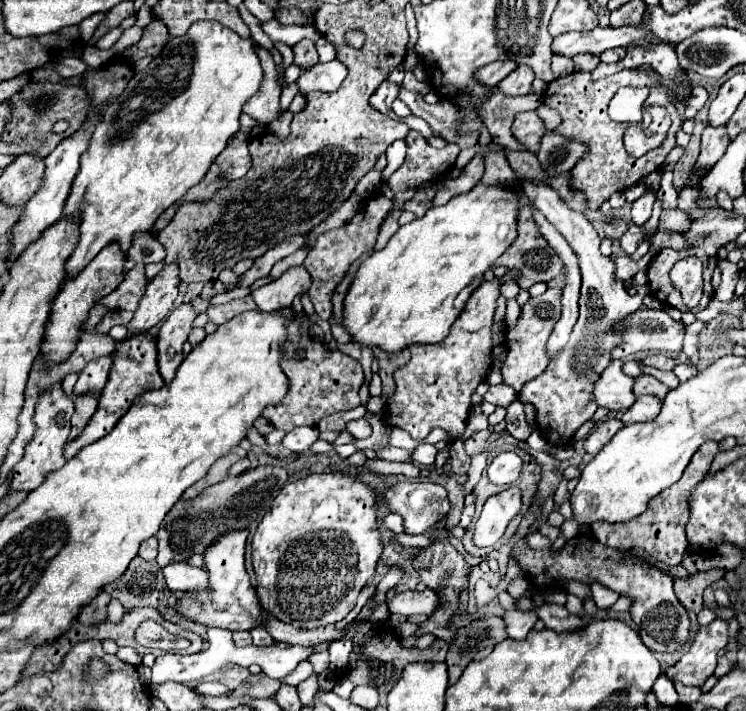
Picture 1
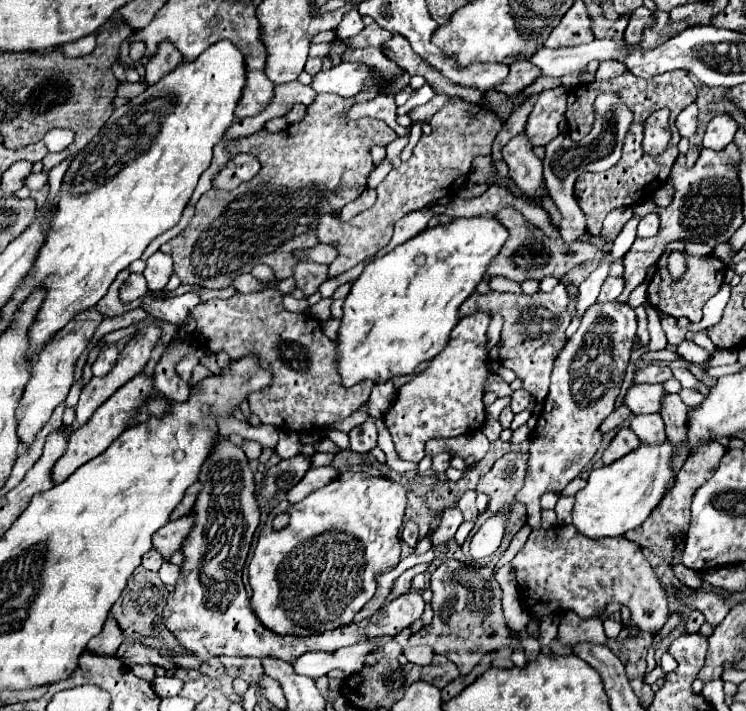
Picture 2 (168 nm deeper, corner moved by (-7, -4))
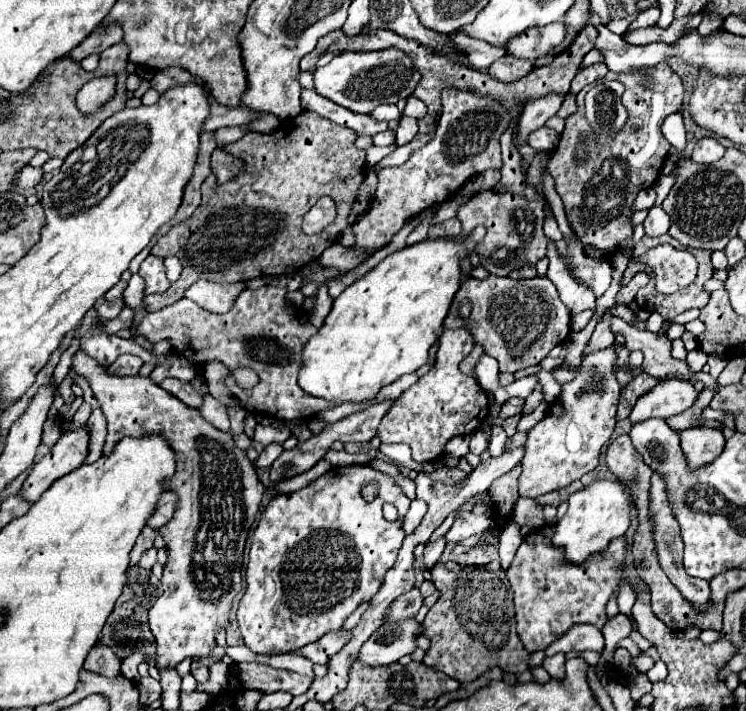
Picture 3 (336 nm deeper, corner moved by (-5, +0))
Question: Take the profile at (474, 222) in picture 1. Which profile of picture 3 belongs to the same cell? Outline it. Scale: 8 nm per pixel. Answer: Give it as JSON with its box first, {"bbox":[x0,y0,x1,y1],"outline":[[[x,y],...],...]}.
{"bbox":[299,226,487,404],"outline":[[[477,226],[469,236],[461,238],[461,240],[457,240],[457,238],[435,238],[435,240],[427,238],[427,240],[417,242],[417,244],[413,244],[413,246],[405,246],[403,250],[397,250],[397,252],[389,254],[389,256],[387,256],[385,260],[381,260],[373,270],[369,270],[369,272],[367,272],[365,276],[361,276],[359,280],[355,280],[351,286],[347,286],[347,288],[341,292],[341,296],[335,298],[333,308],[331,308],[329,316],[325,318],[323,328],[307,342],[307,346],[305,346],[305,350],[303,350],[303,360],[305,360],[305,362],[303,362],[303,368],[301,368],[301,374],[299,374],[299,386],[301,386],[307,394],[311,394],[311,396],[321,396],[321,398],[325,398],[325,400],[333,400],[335,404],[361,402],[361,400],[373,398],[373,396],[379,392],[379,388],[383,388],[383,386],[395,382],[399,376],[411,374],[411,372],[415,372],[417,368],[421,368],[423,364],[427,364],[429,348],[437,342],[437,334],[439,334],[439,330],[443,330],[443,320],[445,320],[445,316],[449,314],[449,306],[451,306],[451,302],[453,302],[453,294],[455,294],[457,288],[461,286],[461,274],[463,274],[463,272],[461,272],[461,266],[459,266],[459,264],[461,264],[465,258],[469,258],[469,256],[473,254],[475,244],[481,242],[481,238],[485,236],[485,232],[487,232],[487,230],[485,230],[483,226]]]}

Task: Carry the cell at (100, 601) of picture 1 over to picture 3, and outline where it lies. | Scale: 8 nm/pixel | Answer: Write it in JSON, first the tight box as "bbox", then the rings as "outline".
{"bbox":[83,642,121,678],"outline":[[[97,642],[91,648],[91,652],[89,652],[83,668],[113,678],[113,676],[119,676],[119,666],[121,666],[121,662],[117,660],[115,652],[111,648],[107,648],[107,646],[103,646],[103,644]]]}

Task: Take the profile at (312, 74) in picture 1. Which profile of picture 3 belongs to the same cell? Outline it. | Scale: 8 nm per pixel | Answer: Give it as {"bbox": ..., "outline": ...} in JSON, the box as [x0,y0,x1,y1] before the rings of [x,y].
{"bbox":[313,48,419,114],"outline":[[[397,48],[381,52],[343,52],[327,66],[317,68],[313,72],[313,82],[321,96],[347,110],[369,114],[379,104],[397,104],[401,98],[407,98],[419,82],[419,72],[407,62],[407,54]]]}

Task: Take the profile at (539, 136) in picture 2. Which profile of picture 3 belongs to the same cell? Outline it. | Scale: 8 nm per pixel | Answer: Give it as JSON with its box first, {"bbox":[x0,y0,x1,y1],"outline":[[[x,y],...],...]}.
{"bbox":[529,126,559,152],"outline":[[[543,126],[541,130],[529,134],[529,146],[535,148],[537,152],[539,150],[547,150],[547,152],[555,150],[557,148],[557,140],[559,140],[559,134],[555,130],[547,128],[547,126]]]}

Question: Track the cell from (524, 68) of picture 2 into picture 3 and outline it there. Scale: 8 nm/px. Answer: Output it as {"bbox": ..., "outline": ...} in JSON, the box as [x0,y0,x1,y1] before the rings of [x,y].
{"bbox":[487,56,533,82],"outline":[[[505,56],[505,58],[497,60],[495,64],[491,64],[491,68],[487,72],[495,80],[515,82],[515,80],[523,78],[525,74],[529,74],[531,70],[533,70],[533,62],[531,60],[521,60],[521,58],[515,58],[515,56]]]}

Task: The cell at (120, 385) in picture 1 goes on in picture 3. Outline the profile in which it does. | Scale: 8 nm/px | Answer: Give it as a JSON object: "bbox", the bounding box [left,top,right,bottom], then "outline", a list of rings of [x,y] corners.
{"bbox":[21,426,91,502],"outline":[[[87,426],[67,430],[57,444],[33,466],[33,472],[23,482],[21,494],[29,502],[37,502],[41,494],[61,476],[79,468],[89,454],[91,432]]]}

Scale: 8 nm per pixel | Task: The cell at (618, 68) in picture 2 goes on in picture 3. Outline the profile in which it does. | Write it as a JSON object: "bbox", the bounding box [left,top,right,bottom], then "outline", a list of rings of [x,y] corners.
{"bbox":[569,62,609,96],"outline":[[[597,62],[597,64],[589,66],[589,68],[583,68],[583,70],[577,72],[577,76],[573,78],[569,92],[575,96],[583,86],[593,84],[593,82],[597,82],[597,80],[603,80],[607,72],[609,72],[609,68],[605,68],[605,62]]]}

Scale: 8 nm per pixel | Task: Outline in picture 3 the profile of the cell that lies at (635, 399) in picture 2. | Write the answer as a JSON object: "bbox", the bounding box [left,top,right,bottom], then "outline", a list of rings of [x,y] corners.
{"bbox":[629,380,699,424],"outline":[[[661,380],[645,396],[639,396],[629,418],[635,424],[637,420],[647,420],[647,418],[653,418],[653,416],[669,418],[673,414],[681,414],[683,410],[693,406],[697,394],[699,392],[693,388],[691,382]]]}

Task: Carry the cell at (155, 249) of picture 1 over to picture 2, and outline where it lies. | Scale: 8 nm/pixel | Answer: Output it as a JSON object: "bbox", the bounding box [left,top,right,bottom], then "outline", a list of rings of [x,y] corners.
{"bbox":[143,252,173,292],"outline":[[[155,252],[149,260],[147,260],[147,268],[143,272],[145,280],[147,280],[147,288],[151,292],[161,292],[165,290],[169,278],[173,274],[173,260],[167,254]]]}

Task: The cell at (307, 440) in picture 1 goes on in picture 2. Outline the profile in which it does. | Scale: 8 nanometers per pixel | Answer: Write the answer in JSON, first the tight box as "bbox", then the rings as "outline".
{"bbox":[275,432,301,458],"outline":[[[281,432],[279,442],[275,446],[275,454],[279,458],[291,458],[291,456],[299,454],[299,450],[301,450],[301,442],[299,442],[297,434],[295,432]]]}

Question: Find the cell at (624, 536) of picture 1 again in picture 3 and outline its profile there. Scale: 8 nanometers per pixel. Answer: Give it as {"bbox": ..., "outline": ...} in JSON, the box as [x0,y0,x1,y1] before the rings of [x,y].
{"bbox":[681,428,725,470],"outline":[[[687,428],[681,432],[681,450],[689,464],[689,470],[711,464],[725,446],[721,430],[713,428]]]}

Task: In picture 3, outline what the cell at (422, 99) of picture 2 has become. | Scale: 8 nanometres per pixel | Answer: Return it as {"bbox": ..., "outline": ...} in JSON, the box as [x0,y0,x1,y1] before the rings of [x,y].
{"bbox":[371,104,401,120],"outline":[[[381,104],[371,114],[375,114],[377,120],[397,120],[397,118],[401,118],[401,112],[397,110],[395,104]]]}

